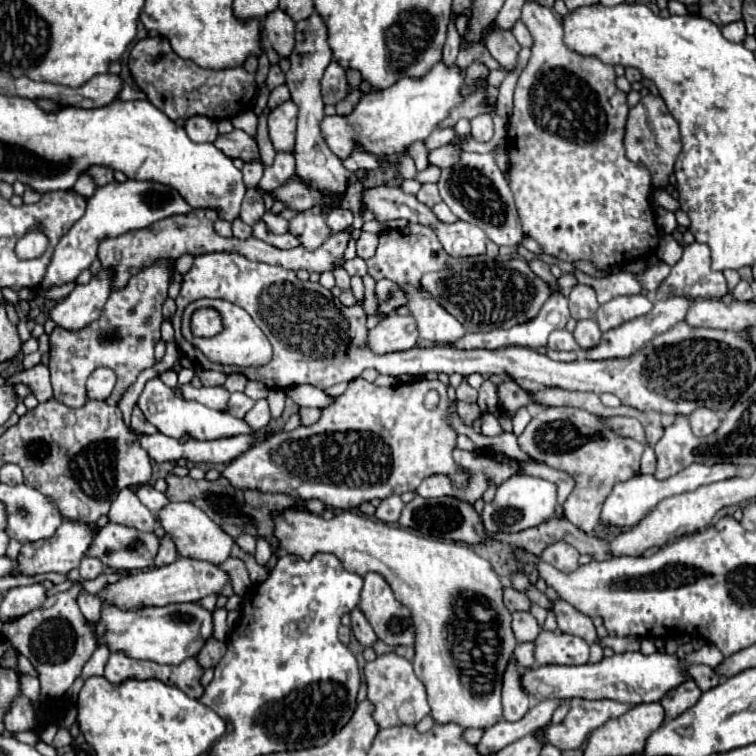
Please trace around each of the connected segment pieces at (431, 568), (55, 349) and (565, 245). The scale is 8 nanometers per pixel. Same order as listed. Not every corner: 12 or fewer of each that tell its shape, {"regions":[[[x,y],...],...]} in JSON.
{"regions":[[[273,513],[281,553],[375,571],[413,613],[435,723],[489,729],[517,641],[463,543]],[[159,259],[111,293],[101,317],[49,335],[53,397],[87,403],[97,367],[117,405],[155,365],[173,273]],[[527,1],[509,117],[523,233],[599,269],[657,249],[613,65]]]}

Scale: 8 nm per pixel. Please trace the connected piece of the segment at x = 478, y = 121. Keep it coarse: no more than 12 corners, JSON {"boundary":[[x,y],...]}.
{"boundary":[[489,113],[471,119],[471,135],[477,141],[493,137]]}

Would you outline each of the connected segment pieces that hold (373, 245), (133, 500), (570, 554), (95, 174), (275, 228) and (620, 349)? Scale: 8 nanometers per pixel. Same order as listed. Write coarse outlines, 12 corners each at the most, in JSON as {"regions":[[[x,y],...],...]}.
{"regions":[[[361,233],[357,257],[373,257],[379,241],[377,233]],[[131,489],[117,495],[111,523],[153,533],[153,513]],[[565,541],[549,545],[541,553],[563,573],[579,567],[577,549]],[[93,165],[85,173],[97,187],[113,181],[111,167]],[[265,213],[263,221],[273,233],[287,233],[289,221]],[[689,297],[659,299],[647,315],[601,335],[591,361],[629,357],[685,319]]]}

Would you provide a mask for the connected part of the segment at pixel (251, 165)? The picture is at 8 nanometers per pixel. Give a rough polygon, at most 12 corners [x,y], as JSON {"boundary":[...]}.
{"boundary":[[259,157],[243,163],[247,187],[257,187],[263,177]]}

